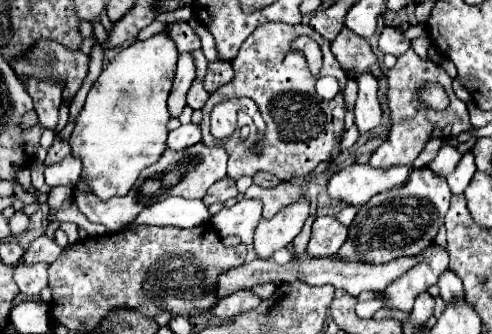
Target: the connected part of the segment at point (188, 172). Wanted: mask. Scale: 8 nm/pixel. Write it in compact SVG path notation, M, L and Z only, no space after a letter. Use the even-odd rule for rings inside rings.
M202 142L184 150L184 152L172 152L170 148L166 148L166 152L162 154L162 158L152 166L152 168L146 168L142 174L140 174L140 180L136 180L136 184L132 186L132 190L128 192L128 196L122 196L122 198L112 198L112 200L106 200L102 202L100 198L92 196L90 192L84 192L84 184L78 184L80 192L74 194L74 198L78 200L78 208L80 212L94 224L104 224L110 232L118 232L122 226L128 226L136 220L136 216L156 204L156 202L162 202L170 196L180 196L180 198L196 198L196 200L202 200L206 190L226 178L226 160L228 160L228 154L224 152L224 148L210 148L210 146L204 146Z

